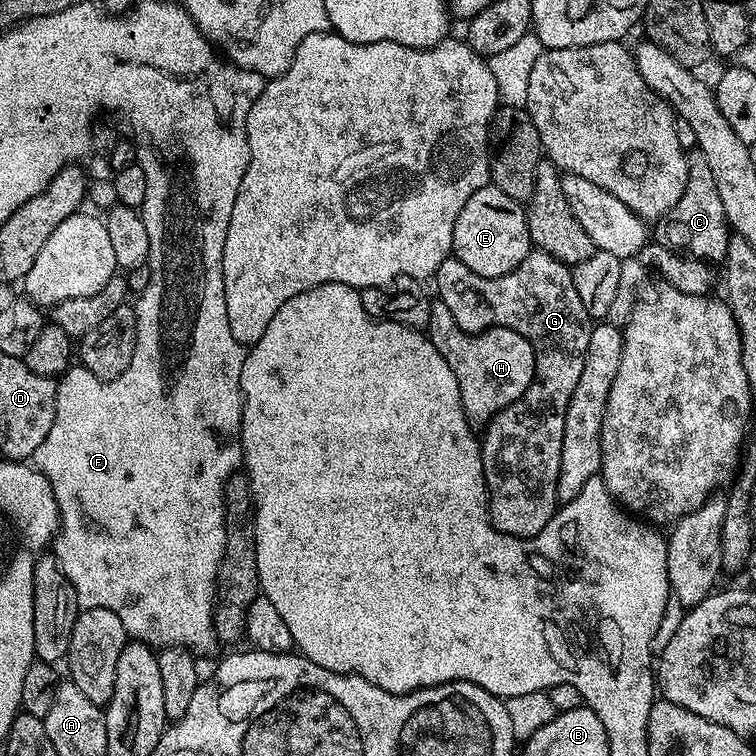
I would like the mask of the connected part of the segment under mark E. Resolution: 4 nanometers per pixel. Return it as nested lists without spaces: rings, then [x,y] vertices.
[[[485,186],[479,188],[462,206],[462,214],[454,222],[454,234],[452,235],[452,250],[455,259],[462,261],[467,268],[474,270],[474,274],[485,276],[486,278],[498,278],[510,270],[514,270],[526,258],[530,250],[528,239],[528,217],[523,203],[510,194],[502,194],[495,186]]]

